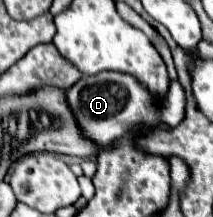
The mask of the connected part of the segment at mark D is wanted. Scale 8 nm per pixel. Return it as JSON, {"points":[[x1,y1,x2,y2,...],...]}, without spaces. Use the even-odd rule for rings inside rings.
{"points":[[104,71,92,77,82,77,66,91,66,101,72,115,78,121,80,133,94,145,108,145,110,141,122,137,128,131,140,129,144,125,164,121,176,127,186,113,186,93,178,81,170,83,170,91,162,103,156,105,152,95,130,75]]}

